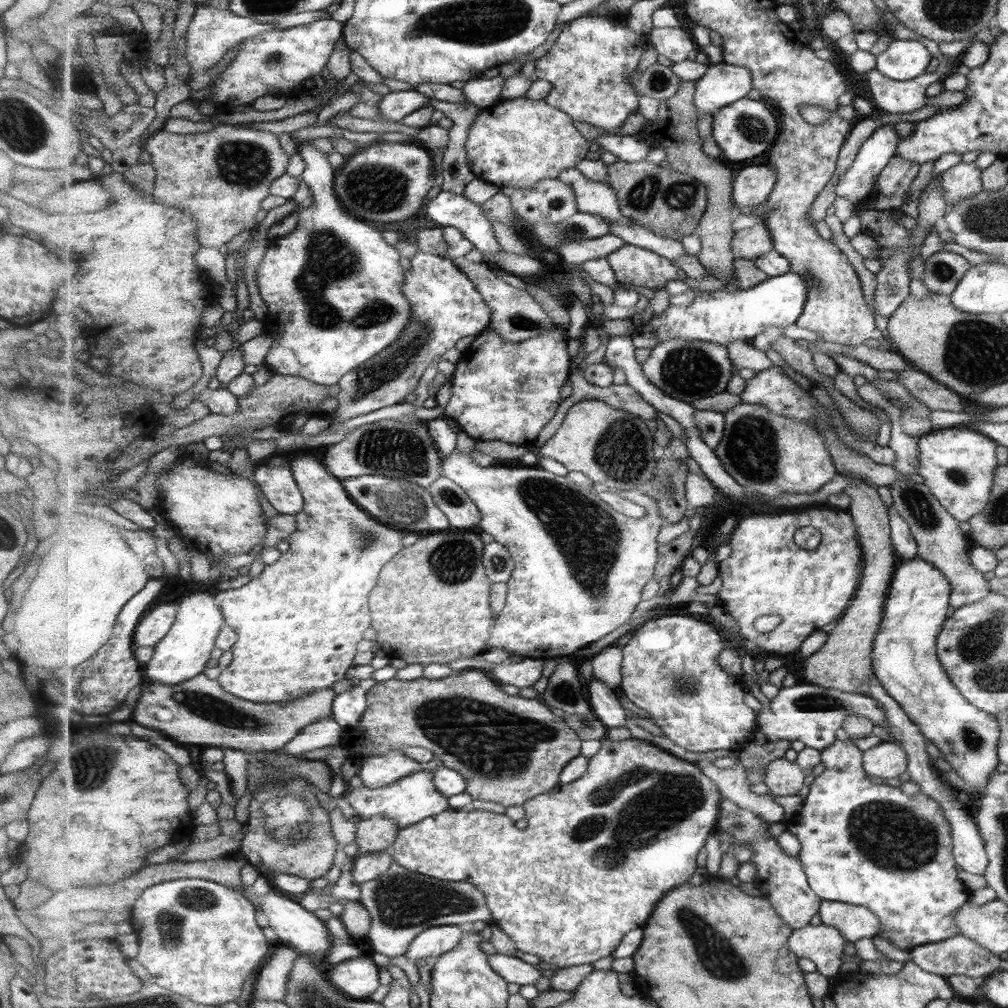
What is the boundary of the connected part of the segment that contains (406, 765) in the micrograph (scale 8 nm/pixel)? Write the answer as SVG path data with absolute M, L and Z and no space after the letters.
M397 750L373 755L363 762L359 778L369 788L383 788L423 770L424 764Z

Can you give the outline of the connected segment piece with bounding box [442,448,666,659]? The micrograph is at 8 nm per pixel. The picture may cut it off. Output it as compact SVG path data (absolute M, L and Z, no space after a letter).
M457 448L449 456L443 457L442 476L455 482L474 499L475 504L482 512L480 528L488 532L495 541L508 546L513 560L517 562L517 570L514 570L511 580L508 582L510 589L505 608L498 614L494 628L492 629L490 636L491 646L504 648L509 654L519 655L523 659L559 658L560 656L569 656L578 650L587 648L592 642L597 642L603 636L611 634L613 630L621 628L631 618L631 614L635 612L637 604L641 602L643 588L655 576L655 569L658 565L658 550L660 546L657 543L657 536L659 536L659 532L661 532L661 528L663 528L666 522L660 508L653 508L653 510L649 510L649 514L646 514L645 518L636 519L615 510L598 495L597 491L593 490L593 487L575 484L575 482L570 481L567 477L558 476L541 469L537 465L505 468L505 465L502 463L493 463L483 467L473 460L473 454L470 452L462 453L461 451L457 451Z

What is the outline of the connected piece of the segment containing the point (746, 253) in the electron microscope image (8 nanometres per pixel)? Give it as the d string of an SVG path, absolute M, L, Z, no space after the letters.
M765 219L759 220L757 225L736 232L732 242L736 259L756 261L774 249L775 242L769 231Z

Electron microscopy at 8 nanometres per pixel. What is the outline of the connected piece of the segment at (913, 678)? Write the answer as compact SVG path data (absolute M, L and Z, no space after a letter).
M915 555L911 560L900 561L898 569L894 572L894 578L891 581L891 598L887 598L887 618L882 618L882 622L880 622L880 628L878 632L876 632L874 648L872 648L872 674L875 676L875 680L879 682L879 685L883 687L885 692L887 692L888 696L895 701L895 703L899 704L899 707L903 710L903 713L907 716L908 720L913 723L918 729L919 733L924 737L927 742L935 745L935 748L943 754L943 758L945 762L948 762L959 777L961 777L964 782L970 786L973 786L974 791L972 789L967 789L965 792L978 792L981 793L982 786L986 783L988 774L991 771L995 771L995 766L998 762L998 739L1000 734L999 722L996 721L996 718L993 715L986 714L981 710L978 710L977 707L974 707L973 704L967 702L965 698L963 698L962 693L958 691L958 688L954 686L953 683L949 682L950 678L945 672L945 668L942 664L939 664L938 661L938 653L936 650L936 641L938 638L938 634L942 632L941 624L946 622L945 618L947 618L947 598L950 598L949 592L951 592L951 586L948 582L945 575L931 563L928 563L925 559L920 559L917 555Z

